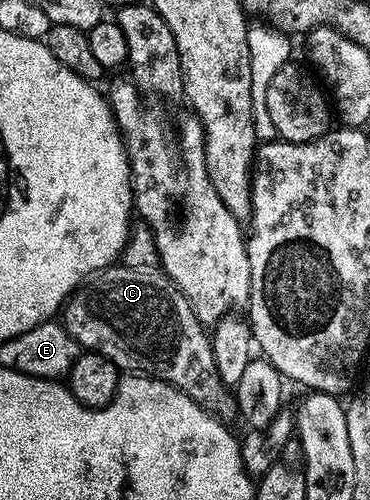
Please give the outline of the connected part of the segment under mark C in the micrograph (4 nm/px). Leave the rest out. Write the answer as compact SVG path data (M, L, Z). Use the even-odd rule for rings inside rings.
M113 266L104 268L101 272L97 272L85 279L80 285L73 290L71 296L64 301L62 309L62 325L68 332L70 338L76 340L81 349L97 352L106 358L110 358L110 362L114 362L116 367L128 374L139 374L141 376L151 376L158 380L164 380L168 384L174 385L178 391L186 393L191 400L200 408L205 408L207 412L212 413L217 420L221 422L232 422L236 420L238 413L236 409L236 399L233 396L233 389L229 385L222 382L222 378L218 378L218 370L214 366L214 354L212 353L212 342L209 333L206 331L205 325L200 323L200 319L194 314L194 310L175 284L164 275L163 271L156 268L147 268L146 270L134 270L123 266Z

